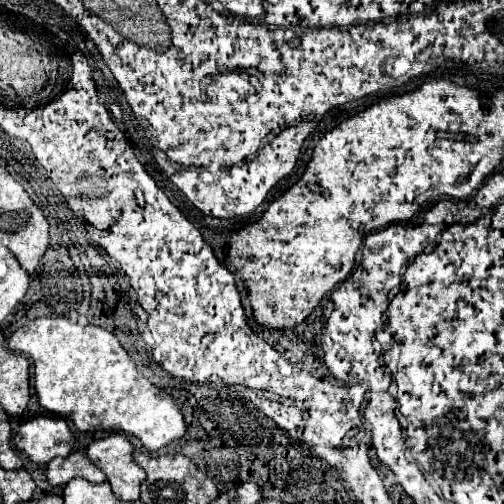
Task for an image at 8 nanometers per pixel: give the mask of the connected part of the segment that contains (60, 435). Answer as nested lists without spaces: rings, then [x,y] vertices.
[[[38,416],[20,426],[14,446],[36,464],[48,464],[52,458],[66,458],[74,448],[74,434],[62,418]]]

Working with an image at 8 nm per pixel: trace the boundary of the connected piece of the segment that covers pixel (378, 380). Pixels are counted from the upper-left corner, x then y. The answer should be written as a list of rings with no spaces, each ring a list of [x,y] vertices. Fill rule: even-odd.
[[[380,364],[379,369],[373,369],[370,373],[370,389],[375,392],[388,391],[392,382],[392,376],[389,374],[383,365]]]

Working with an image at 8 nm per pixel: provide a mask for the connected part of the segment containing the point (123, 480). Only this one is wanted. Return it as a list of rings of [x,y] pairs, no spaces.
[[[122,434],[94,440],[86,450],[88,458],[106,474],[114,496],[130,502],[138,500],[140,482],[146,478],[146,472],[132,460],[132,452],[132,444]]]

